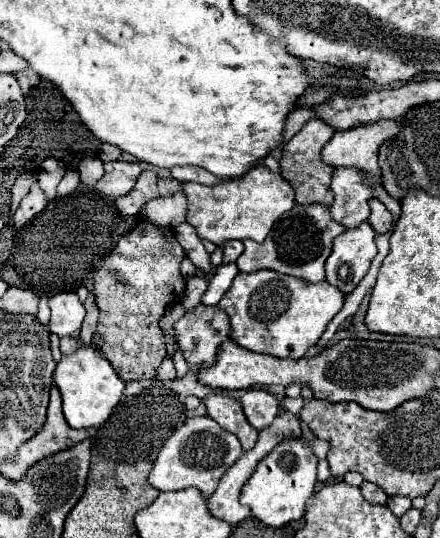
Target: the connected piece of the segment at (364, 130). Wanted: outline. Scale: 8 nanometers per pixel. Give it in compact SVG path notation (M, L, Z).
M377 121L355 127L353 131L335 133L329 145L323 147L323 161L333 167L357 167L381 179L377 171L377 153L385 139L397 135L397 129L401 129L399 121Z

